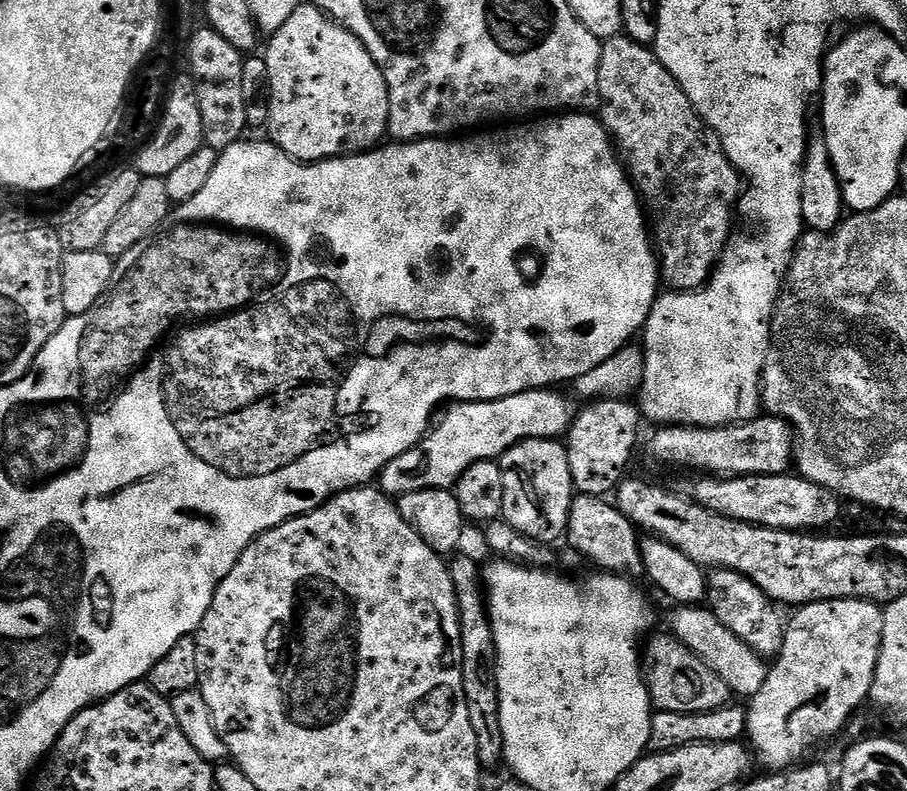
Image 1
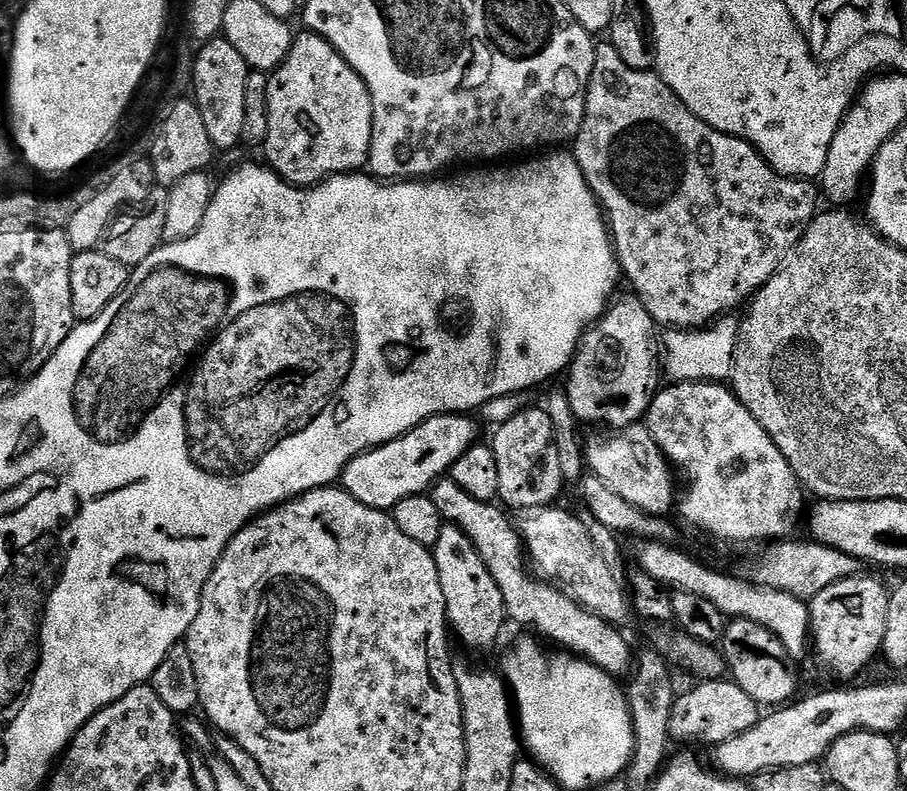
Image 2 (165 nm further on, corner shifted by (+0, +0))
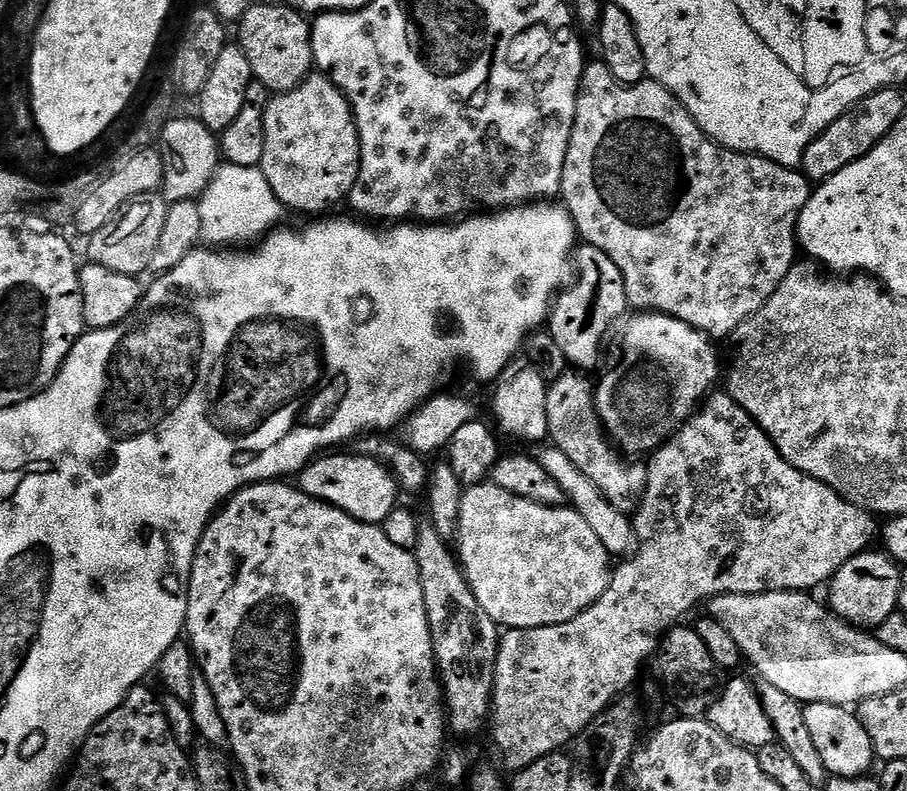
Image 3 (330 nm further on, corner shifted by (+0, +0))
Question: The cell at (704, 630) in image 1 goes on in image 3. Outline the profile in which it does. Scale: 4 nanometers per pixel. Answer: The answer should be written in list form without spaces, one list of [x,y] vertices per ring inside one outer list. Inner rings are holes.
[[[491,482],[471,485],[465,491],[458,510],[454,552],[458,557],[460,569],[464,571],[464,577],[468,579],[468,586],[474,594],[474,598],[478,600],[478,606],[486,614],[490,614],[493,622],[504,630],[510,628],[541,628],[542,626],[565,624],[567,620],[573,620],[580,612],[587,610],[603,594],[608,585],[606,573],[610,568],[610,557],[606,546],[602,546],[602,542],[598,542],[598,534],[594,534],[594,530],[590,530],[590,526],[586,526],[586,518],[578,515],[575,508],[571,506],[548,508],[545,504],[535,504],[526,498],[518,498],[514,494],[506,494],[506,490],[502,490],[498,485]]]

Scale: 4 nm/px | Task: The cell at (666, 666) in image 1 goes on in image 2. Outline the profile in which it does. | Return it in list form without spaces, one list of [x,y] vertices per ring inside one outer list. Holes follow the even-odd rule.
[[[451,478],[436,481],[430,489],[430,495],[441,518],[458,526],[462,534],[474,542],[474,550],[482,554],[486,570],[494,574],[494,582],[498,582],[498,590],[502,590],[504,610],[511,623],[513,620],[514,623],[537,632],[532,633],[537,637],[545,636],[556,644],[565,644],[569,653],[597,664],[611,676],[623,678],[633,671],[633,645],[626,642],[617,625],[609,624],[601,616],[595,616],[567,592],[551,583],[541,582],[533,575],[517,525],[514,520],[512,524],[508,517],[511,515],[499,503],[478,502],[478,498],[470,498],[470,494],[466,494],[466,490],[462,490],[462,486],[458,486],[458,482]]]

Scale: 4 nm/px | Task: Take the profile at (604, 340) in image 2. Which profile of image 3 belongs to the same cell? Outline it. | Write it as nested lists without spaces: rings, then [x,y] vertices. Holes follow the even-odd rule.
[[[581,243],[574,252],[574,279],[557,295],[546,328],[552,333],[554,342],[558,342],[559,348],[564,351],[569,365],[576,370],[588,370],[584,368],[594,367],[599,360],[601,363],[602,349],[610,329],[629,308],[626,286],[618,266],[614,266],[614,262],[610,262],[602,250],[592,244]]]

